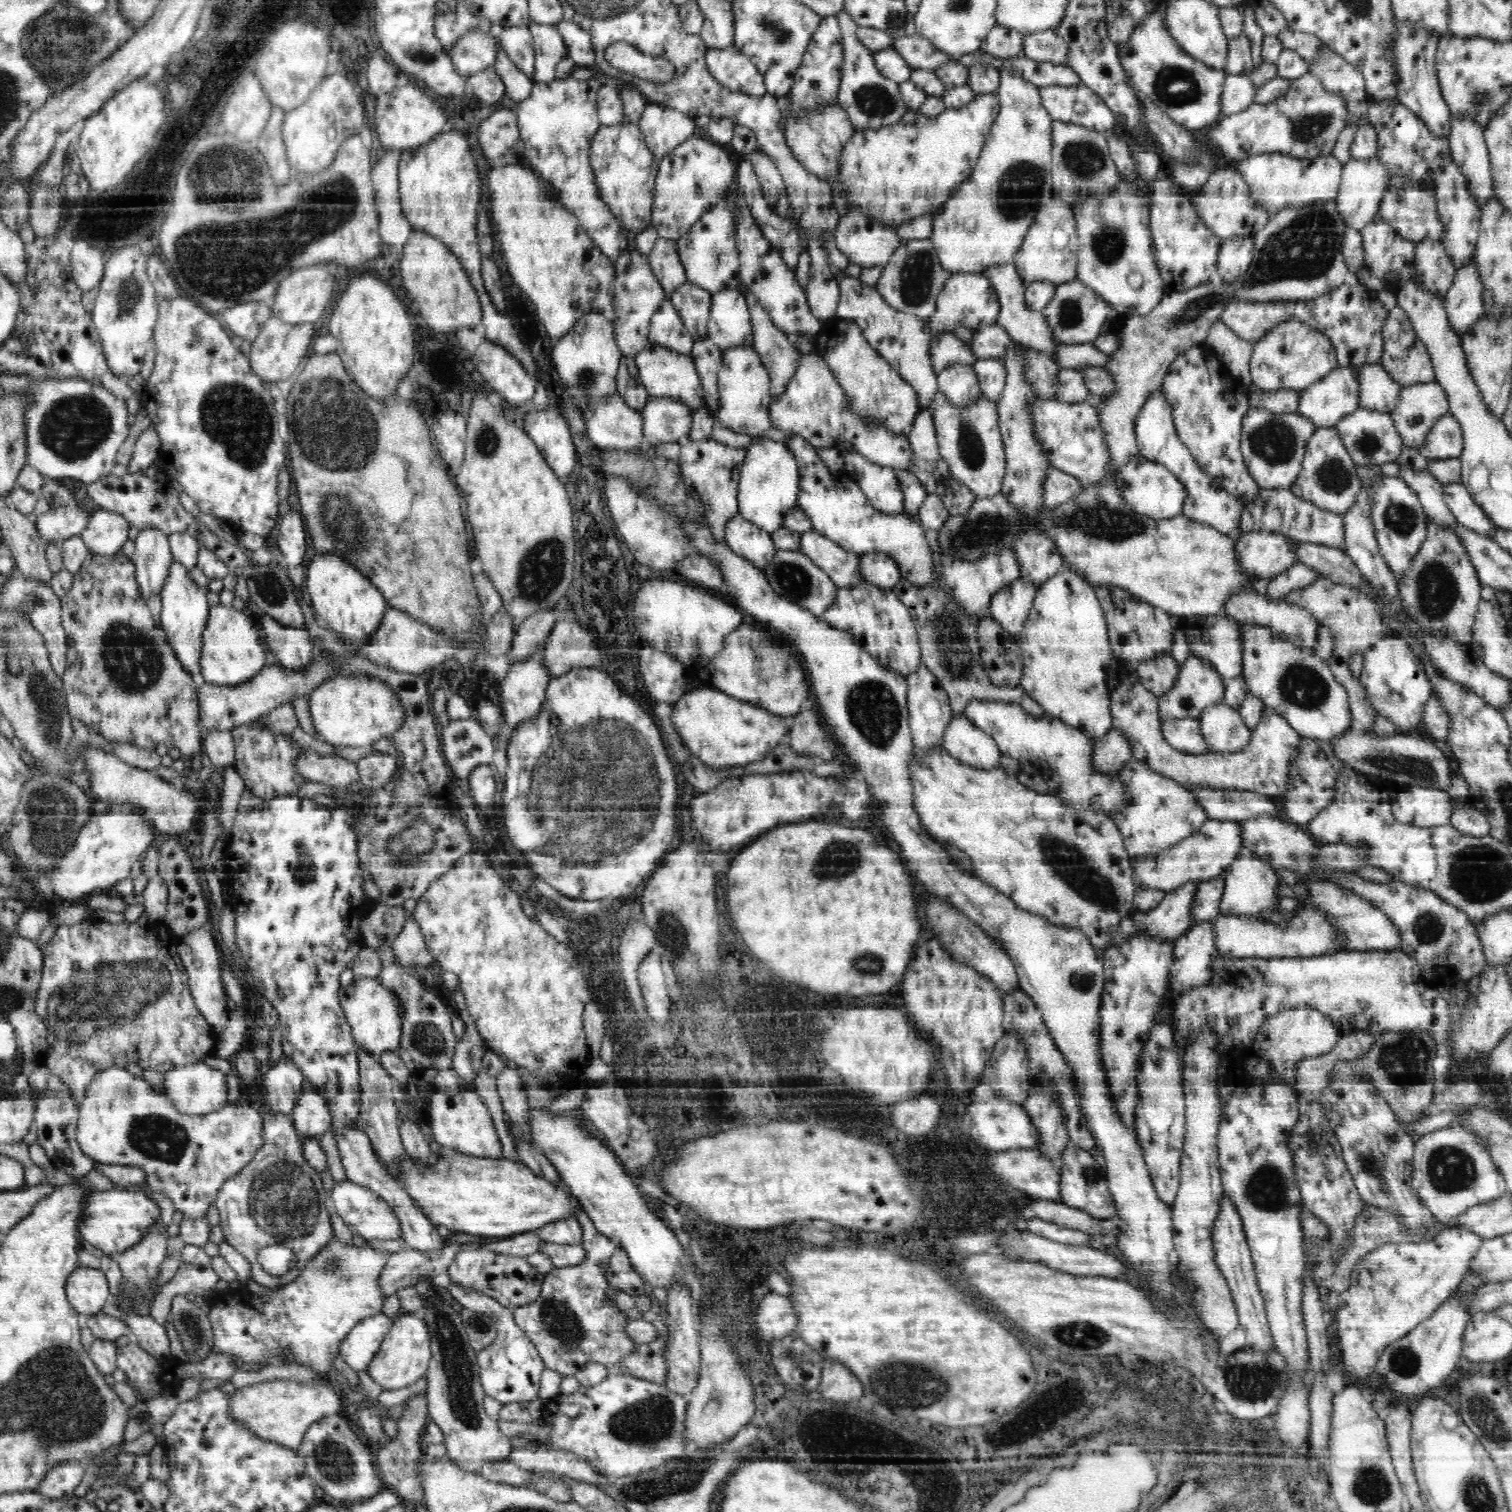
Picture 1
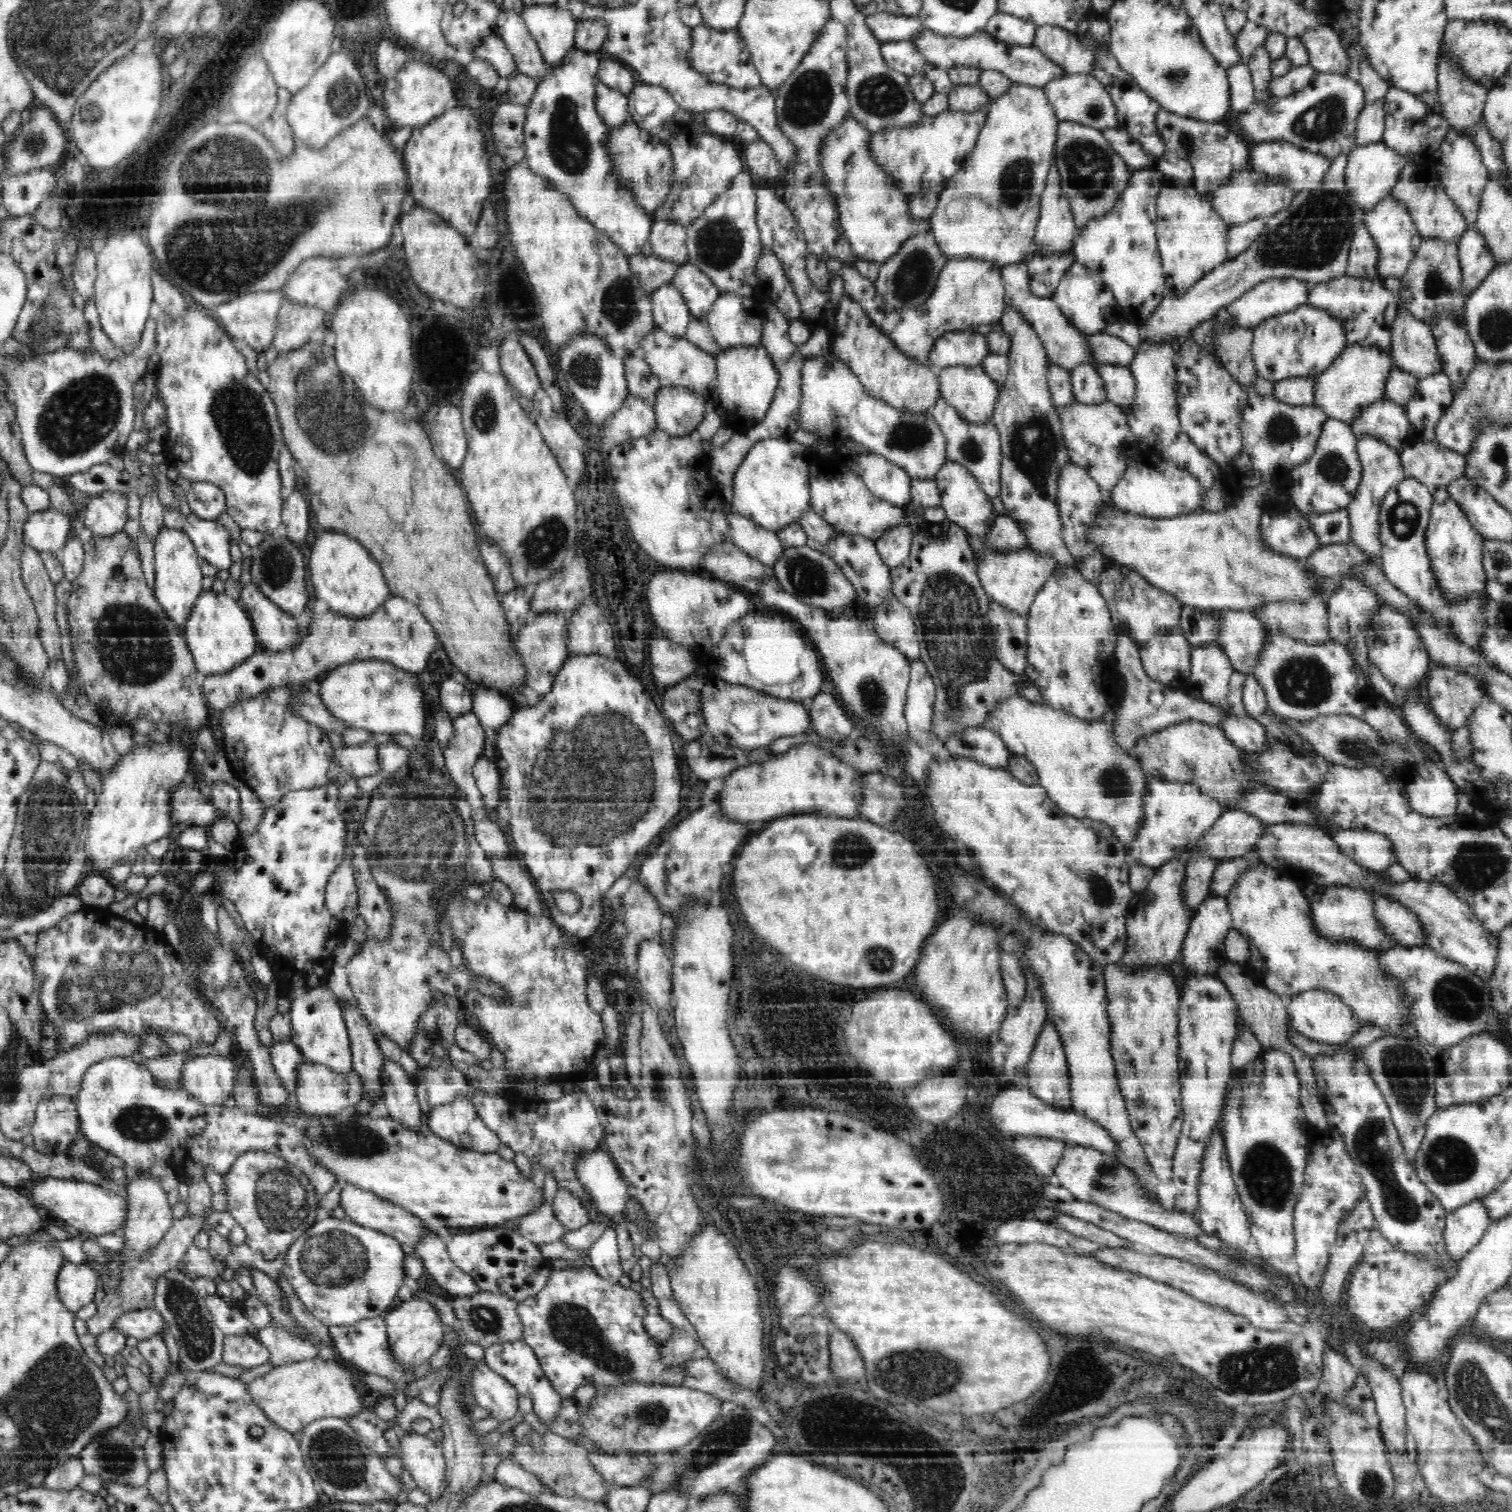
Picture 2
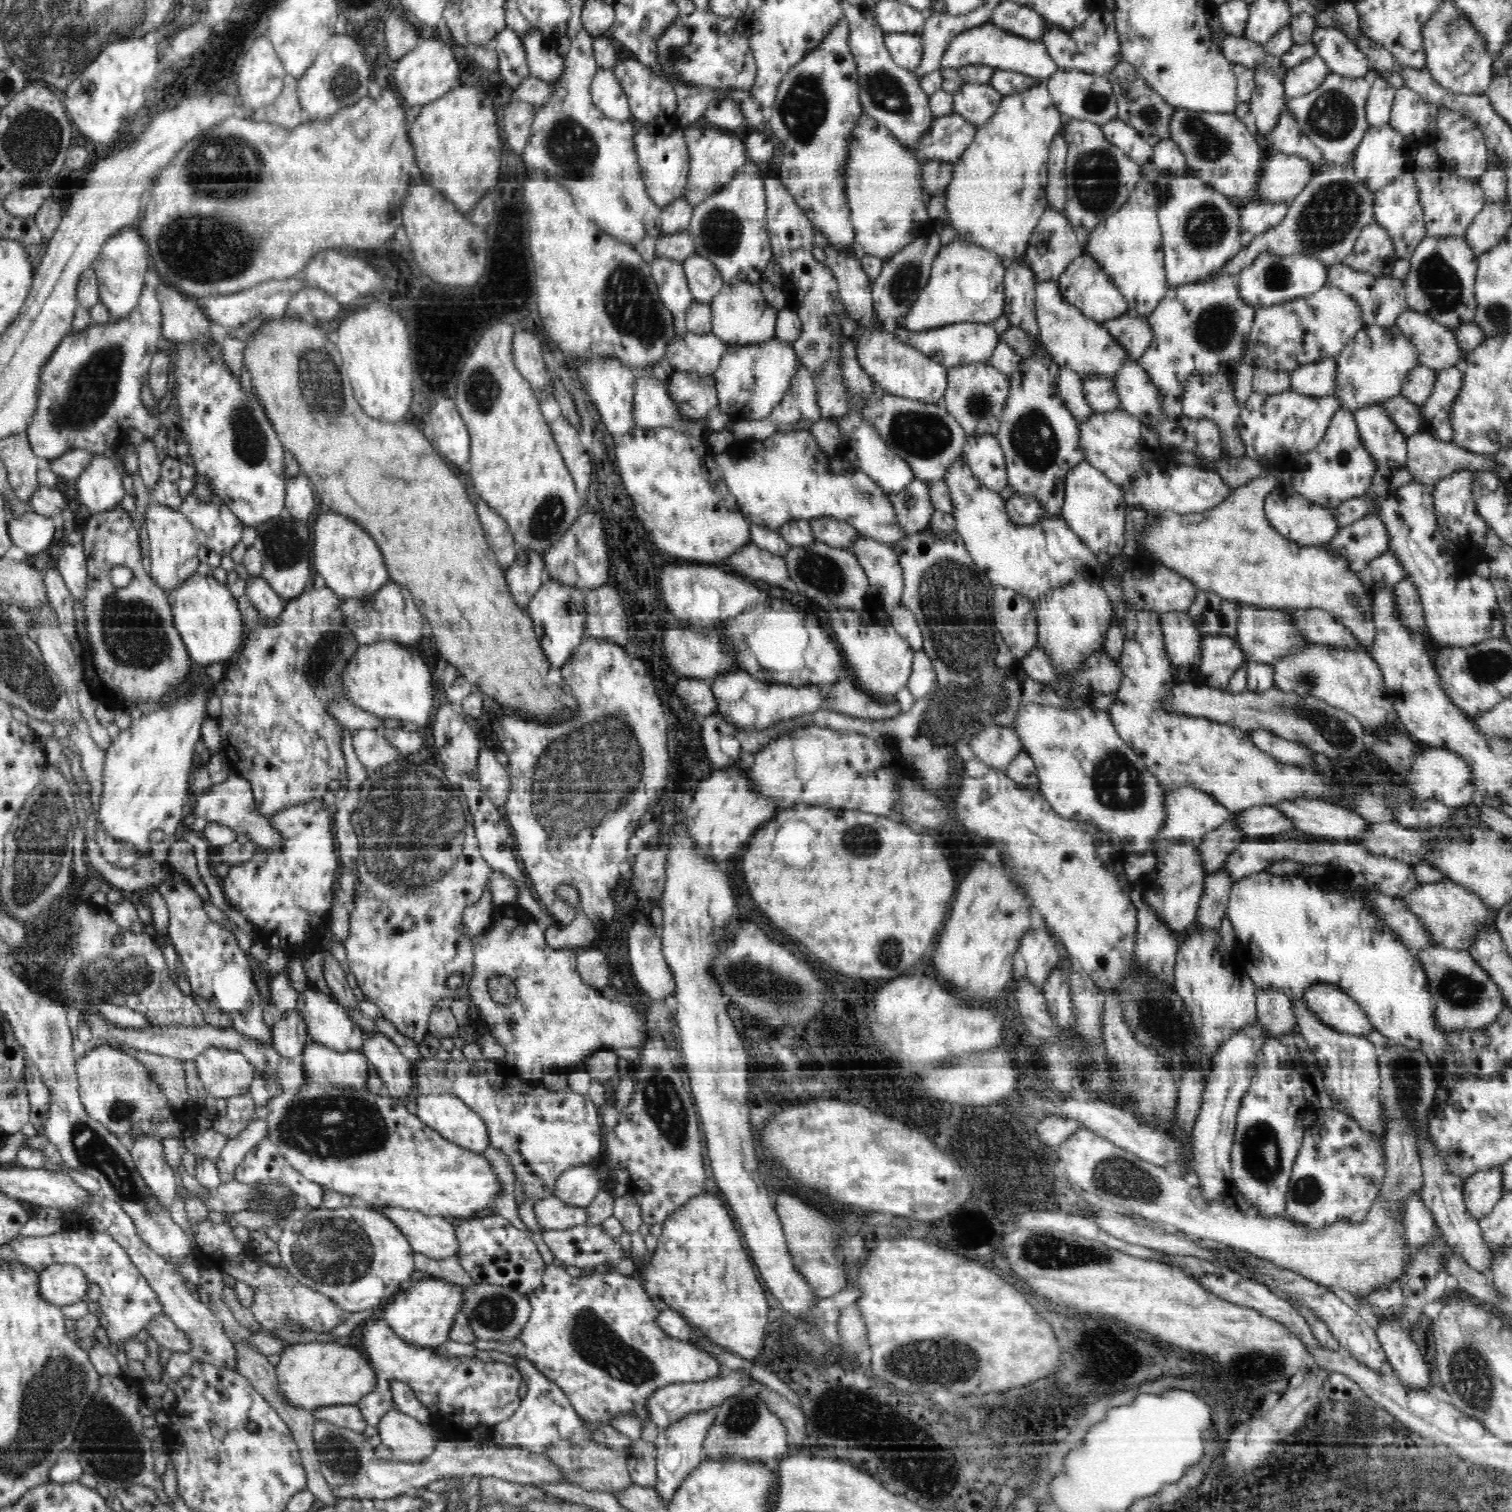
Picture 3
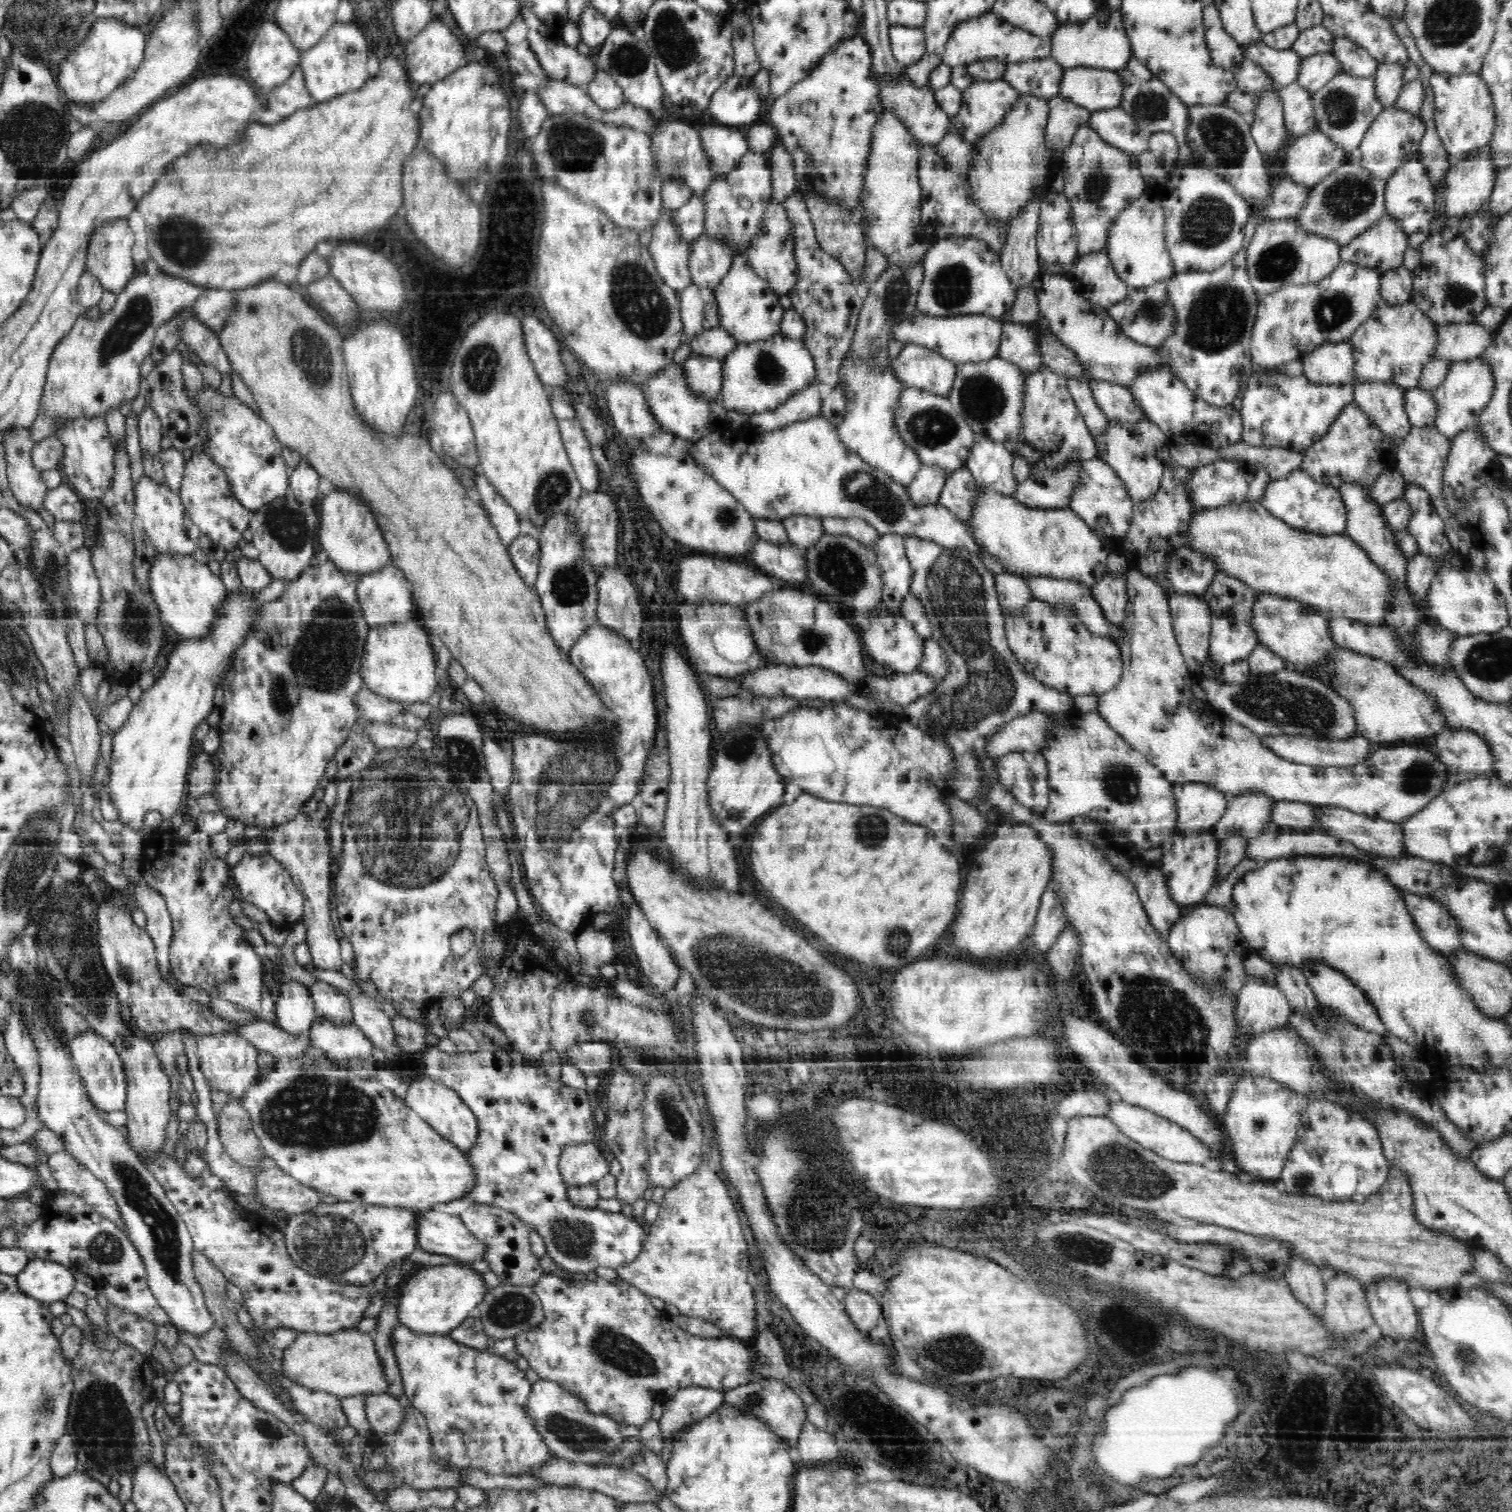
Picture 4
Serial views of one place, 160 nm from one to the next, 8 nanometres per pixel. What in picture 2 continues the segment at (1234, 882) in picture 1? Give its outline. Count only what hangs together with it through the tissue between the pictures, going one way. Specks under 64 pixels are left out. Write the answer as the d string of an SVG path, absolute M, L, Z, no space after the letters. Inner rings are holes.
M1266 864L1252 865L1241 873L1225 899L1232 915L1233 929L1249 942L1249 964L1260 975L1264 975L1268 990L1286 999L1312 989L1329 990L1337 994L1362 1023L1375 1025L1382 1031L1388 1030L1392 1035L1418 1036L1414 1031L1404 1031L1402 1016L1406 1014L1406 1010L1401 1002L1399 988L1393 980L1381 974L1374 951L1354 941L1338 942L1319 938L1311 930L1310 903L1306 902L1306 895L1293 878L1286 877Z

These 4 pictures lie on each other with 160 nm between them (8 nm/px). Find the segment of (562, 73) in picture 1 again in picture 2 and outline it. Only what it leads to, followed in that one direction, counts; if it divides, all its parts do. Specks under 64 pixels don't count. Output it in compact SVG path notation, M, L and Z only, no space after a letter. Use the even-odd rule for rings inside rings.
M524 6L521 12L526 26L538 43L544 64L555 69L565 64L575 46L575 30L578 20L562 7Z

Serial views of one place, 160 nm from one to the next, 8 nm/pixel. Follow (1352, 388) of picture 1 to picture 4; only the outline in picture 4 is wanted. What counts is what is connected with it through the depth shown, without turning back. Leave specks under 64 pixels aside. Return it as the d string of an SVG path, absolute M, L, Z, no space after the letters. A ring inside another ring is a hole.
M1412 299L1405 303L1386 306L1384 303L1374 312L1373 316L1366 319L1358 327L1354 335L1350 338L1351 356L1353 358L1353 373L1351 374L1351 384L1357 386L1357 382L1374 382L1398 386L1401 390L1410 390L1418 387L1422 368L1431 361L1431 352L1436 346L1436 324L1424 311L1416 306Z

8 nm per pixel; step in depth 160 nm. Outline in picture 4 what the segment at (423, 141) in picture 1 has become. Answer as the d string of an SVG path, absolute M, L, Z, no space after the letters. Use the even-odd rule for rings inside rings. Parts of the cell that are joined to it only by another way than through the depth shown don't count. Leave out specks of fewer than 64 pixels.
M434 17L413 39L406 42L406 66L410 72L412 82L416 84L435 84L453 75L466 62L464 46L457 39L458 36L442 22Z

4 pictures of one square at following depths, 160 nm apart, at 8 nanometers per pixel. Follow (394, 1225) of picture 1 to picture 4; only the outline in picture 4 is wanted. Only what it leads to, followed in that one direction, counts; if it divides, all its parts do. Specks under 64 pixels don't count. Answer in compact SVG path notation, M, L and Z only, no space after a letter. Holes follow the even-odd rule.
M433 1209L418 1211L415 1214L415 1228L418 1246L427 1254L445 1254L463 1263L486 1256L486 1245L468 1231L457 1215Z

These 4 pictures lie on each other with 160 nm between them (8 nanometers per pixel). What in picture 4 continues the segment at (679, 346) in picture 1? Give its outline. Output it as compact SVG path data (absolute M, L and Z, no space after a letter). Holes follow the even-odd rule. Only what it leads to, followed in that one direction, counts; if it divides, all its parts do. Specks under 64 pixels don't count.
M661 210L660 222L654 226L647 246L658 275L678 294L693 283L690 278L689 244L680 238L678 227L672 225L674 211Z

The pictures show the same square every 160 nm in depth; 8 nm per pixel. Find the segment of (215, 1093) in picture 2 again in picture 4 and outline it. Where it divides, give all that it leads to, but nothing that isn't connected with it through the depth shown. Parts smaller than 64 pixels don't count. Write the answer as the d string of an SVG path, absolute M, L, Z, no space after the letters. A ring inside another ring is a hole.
M232 1031L219 1034L201 1035L197 1045L200 1070L212 1090L242 1096L258 1080L257 1064L259 1051L246 1038Z

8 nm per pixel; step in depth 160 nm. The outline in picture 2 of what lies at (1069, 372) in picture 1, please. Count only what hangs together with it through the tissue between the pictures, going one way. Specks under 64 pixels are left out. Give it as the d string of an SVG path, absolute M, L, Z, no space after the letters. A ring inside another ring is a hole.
M1078 364L1070 370L1071 394L1082 404L1102 404L1106 402L1104 381L1090 364Z

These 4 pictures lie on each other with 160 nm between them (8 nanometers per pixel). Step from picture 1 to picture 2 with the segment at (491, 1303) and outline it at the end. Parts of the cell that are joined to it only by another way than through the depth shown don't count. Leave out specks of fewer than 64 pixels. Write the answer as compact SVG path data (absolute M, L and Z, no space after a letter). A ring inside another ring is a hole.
M430 1229L414 1249L423 1262L425 1270L432 1274L434 1280L454 1297L474 1296L479 1286L470 1275L467 1275L452 1262L446 1243ZM523 1338L514 1342L496 1343L487 1346L483 1360L485 1360L485 1364L492 1371L498 1373L498 1375L502 1375L504 1379L508 1380L508 1383L514 1385L518 1394L530 1398L534 1414L536 1414L536 1418L540 1422L550 1424L550 1422L556 1420L556 1416L560 1412L563 1397L554 1390L552 1383L548 1380L548 1377L543 1373L539 1365L539 1360L534 1349L529 1344L526 1344Z

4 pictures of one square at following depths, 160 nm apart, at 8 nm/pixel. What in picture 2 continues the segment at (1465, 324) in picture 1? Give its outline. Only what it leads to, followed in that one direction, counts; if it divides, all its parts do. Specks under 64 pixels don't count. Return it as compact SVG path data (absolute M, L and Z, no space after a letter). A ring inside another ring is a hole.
M1474 224L1466 230L1458 241L1459 268L1462 271L1462 284L1459 285L1459 296L1463 302L1476 292L1482 282L1488 278L1490 270L1495 268L1494 258L1483 244L1482 235Z

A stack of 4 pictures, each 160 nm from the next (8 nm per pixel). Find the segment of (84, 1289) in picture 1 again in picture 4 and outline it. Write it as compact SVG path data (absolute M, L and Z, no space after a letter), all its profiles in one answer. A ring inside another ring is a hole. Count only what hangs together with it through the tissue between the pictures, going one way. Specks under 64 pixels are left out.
M40 1259L29 1260L15 1280L22 1293L46 1304L64 1302L74 1289L74 1273L69 1268Z

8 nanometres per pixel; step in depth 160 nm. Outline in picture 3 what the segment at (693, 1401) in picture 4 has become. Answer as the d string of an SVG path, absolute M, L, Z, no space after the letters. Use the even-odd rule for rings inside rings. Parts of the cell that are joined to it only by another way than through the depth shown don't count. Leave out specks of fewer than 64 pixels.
M712 1408L708 1412L700 1412L700 1414L690 1414L682 1420L678 1420L674 1426L670 1426L664 1434L657 1436L654 1442L657 1478L653 1488L660 1500L666 1500L668 1504L672 1503L682 1488L684 1480L702 1463L703 1444L706 1440L707 1429L710 1428L714 1420L714 1411L716 1408Z

